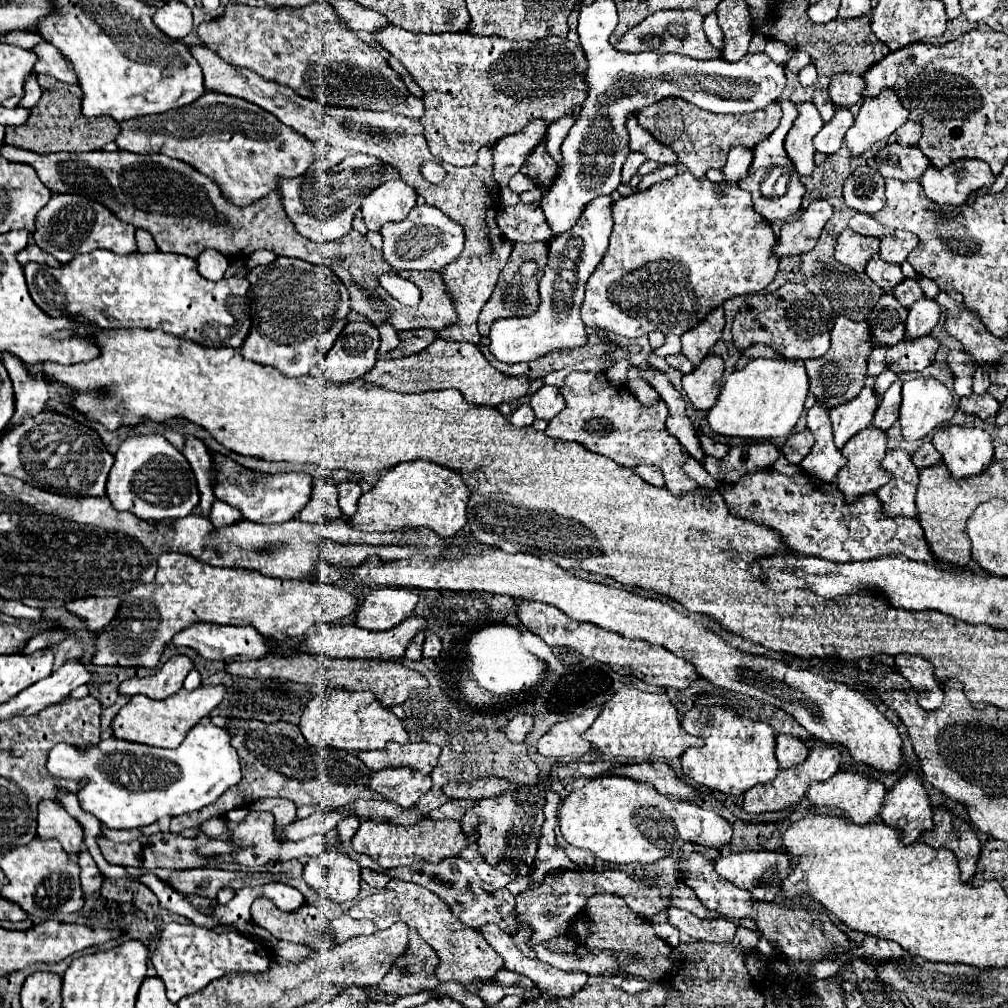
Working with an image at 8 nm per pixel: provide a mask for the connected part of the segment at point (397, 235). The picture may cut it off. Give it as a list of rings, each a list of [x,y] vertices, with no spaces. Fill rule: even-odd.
[[[415,205],[403,221],[383,225],[379,233],[383,237],[383,257],[393,267],[393,271],[403,271],[403,269],[439,271],[447,263],[451,263],[463,249],[459,223],[441,213],[437,207],[429,205]]]

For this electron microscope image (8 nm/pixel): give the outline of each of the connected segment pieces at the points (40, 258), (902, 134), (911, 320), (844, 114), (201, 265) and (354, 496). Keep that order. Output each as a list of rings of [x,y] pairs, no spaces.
[[[29,243],[21,253],[17,253],[17,259],[19,259],[21,265],[27,265],[27,263],[39,263],[39,265],[49,265],[49,267],[59,267],[61,265],[55,257],[51,257],[45,251],[41,251],[33,243]]]
[[[907,121],[903,127],[897,129],[897,143],[917,145],[919,137],[921,137],[921,125],[919,125],[919,121]]]
[[[933,299],[915,301],[913,307],[909,309],[909,317],[907,317],[907,339],[905,341],[913,341],[917,337],[929,335],[931,329],[937,325],[939,315],[941,315],[941,307]]]
[[[839,109],[835,113],[835,117],[823,125],[823,129],[817,133],[815,137],[815,149],[819,153],[825,153],[825,155],[833,155],[841,149],[841,143],[843,143],[843,137],[847,133],[847,129],[853,125],[853,115],[849,109]]]
[[[207,249],[207,251],[203,251],[201,257],[197,257],[197,269],[209,281],[223,279],[227,267],[229,267],[229,259],[213,249]]]
[[[345,481],[337,485],[339,489],[339,507],[345,517],[351,517],[357,511],[357,499],[361,497],[361,487],[355,481]]]

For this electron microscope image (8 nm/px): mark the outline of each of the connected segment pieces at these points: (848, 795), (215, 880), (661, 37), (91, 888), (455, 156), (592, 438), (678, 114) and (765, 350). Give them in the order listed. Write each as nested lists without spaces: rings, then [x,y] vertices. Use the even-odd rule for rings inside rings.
[[[835,773],[831,779],[821,781],[821,783],[811,783],[809,791],[807,791],[807,801],[815,807],[831,807],[831,809],[839,809],[841,815],[845,815],[849,821],[857,823],[857,825],[865,825],[871,823],[873,819],[877,819],[881,803],[885,797],[885,787],[881,783],[877,783],[873,777],[869,777],[867,773]]]
[[[201,867],[201,869],[191,869],[191,871],[175,871],[169,875],[165,881],[171,889],[177,893],[193,893],[205,899],[217,899],[217,891],[225,887],[225,883],[231,877],[237,877],[241,873],[231,873],[223,869],[211,869],[211,867]]]
[[[655,11],[639,25],[631,27],[615,45],[617,51],[641,53],[641,51],[657,51],[657,53],[679,53],[693,59],[719,59],[723,53],[715,49],[705,33],[703,33],[703,15],[695,11]]]
[[[87,851],[79,853],[79,867],[81,867],[81,885],[83,885],[83,893],[85,895],[93,895],[95,891],[101,889],[103,885],[103,875],[97,869],[93,857]]]
[[[395,25],[373,33],[373,37],[407,67],[425,91],[425,115],[421,117],[421,123],[425,125],[425,139],[437,161],[445,161],[455,167],[475,165],[483,145],[521,131],[537,117],[553,123],[587,99],[587,59],[583,49],[569,39],[547,37],[539,41],[507,41],[503,37],[475,37],[469,33],[421,35]]]
[[[573,371],[565,377],[561,393],[565,397],[565,409],[549,421],[547,435],[563,441],[575,441],[585,449],[613,459],[621,467],[635,465],[655,465],[663,471],[665,487],[671,495],[691,493],[699,487],[697,481],[687,477],[681,469],[685,463],[683,447],[679,441],[667,433],[667,405],[657,401],[653,405],[643,405],[637,397],[625,387],[613,387],[605,373],[581,373]]]
[[[663,99],[655,105],[643,109],[637,117],[639,125],[647,129],[659,143],[671,147],[679,155],[679,163],[691,171],[695,177],[705,177],[707,169],[721,169],[727,161],[727,153],[737,147],[755,147],[759,141],[769,137],[781,119],[779,103],[767,105],[767,109],[759,109],[755,113],[739,113],[739,115],[715,115],[711,111],[699,109],[683,99]]]
[[[753,345],[753,347],[749,347],[741,357],[739,357],[739,361],[737,361],[737,369],[741,369],[743,365],[747,365],[747,361],[751,361],[751,359],[757,359],[757,357],[769,357],[769,359],[781,359],[771,347],[767,347],[767,345]]]

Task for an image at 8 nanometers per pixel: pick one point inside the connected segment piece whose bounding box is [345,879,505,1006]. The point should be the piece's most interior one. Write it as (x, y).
(464, 955)

